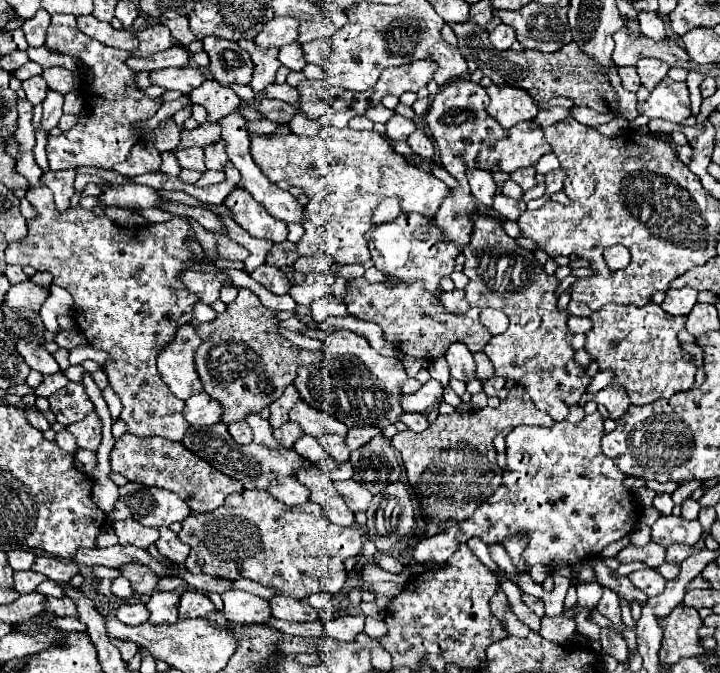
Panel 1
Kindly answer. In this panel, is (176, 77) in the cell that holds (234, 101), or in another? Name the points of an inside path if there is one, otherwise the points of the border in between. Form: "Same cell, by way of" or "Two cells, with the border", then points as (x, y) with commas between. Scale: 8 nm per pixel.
Two cells, with the border (189, 95), (190, 92), (194, 91), (194, 88), (198, 88), (198, 86), (201, 86), (209, 77)

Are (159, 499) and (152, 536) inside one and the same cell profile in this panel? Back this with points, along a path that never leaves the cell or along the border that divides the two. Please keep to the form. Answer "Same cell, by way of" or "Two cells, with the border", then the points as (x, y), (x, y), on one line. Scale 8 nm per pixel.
Two cells, with the border (111, 523), (113, 521), (122, 521), (133, 518), (134, 520), (138, 520), (138, 522), (142, 524), (142, 526), (159, 529)

